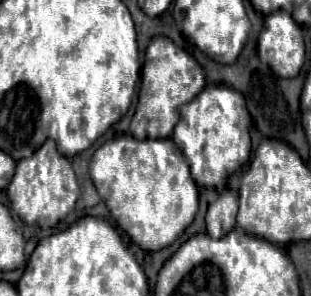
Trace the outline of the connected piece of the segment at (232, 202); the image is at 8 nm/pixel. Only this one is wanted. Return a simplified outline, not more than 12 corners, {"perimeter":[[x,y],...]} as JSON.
{"perimeter":[[224,191],[206,213],[220,239],[236,225],[238,193]]}

